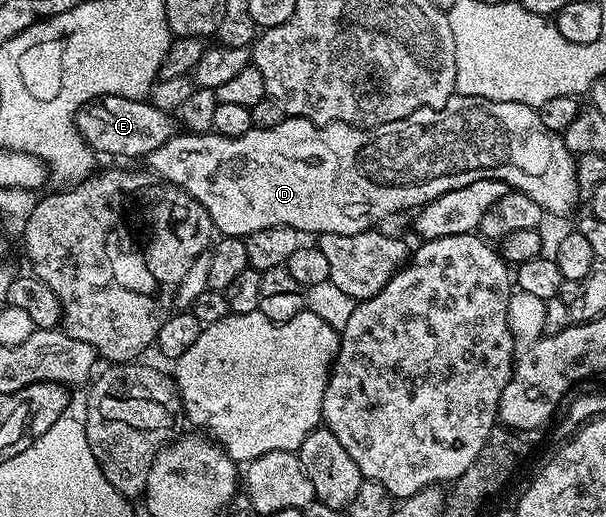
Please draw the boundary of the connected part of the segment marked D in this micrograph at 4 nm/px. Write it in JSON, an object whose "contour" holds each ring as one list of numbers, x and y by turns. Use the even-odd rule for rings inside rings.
{"contour":[[460,93,453,94,437,111,424,107,406,119,387,121,378,127,320,124,287,117,275,129,254,127,234,139,216,133,177,133,167,145,159,145,147,156,148,170,195,197,221,235,242,237,280,223,302,233,317,231,318,236,363,233,376,228,380,224,377,222,388,215,412,212,443,193,484,179,503,181,553,215,569,215,579,199,577,162,562,136,544,127,538,108]]}

